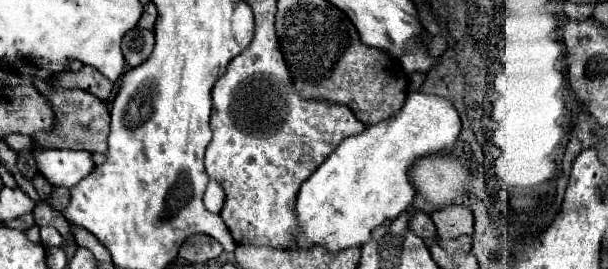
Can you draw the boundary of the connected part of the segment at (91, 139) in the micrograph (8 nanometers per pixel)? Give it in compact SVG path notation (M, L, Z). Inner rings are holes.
M51 86L49 92L43 94L53 112L55 112L55 124L49 132L35 132L31 136L33 144L29 152L21 152L17 158L17 168L23 174L23 178L31 180L35 176L35 152L47 150L47 148L71 148L71 150L87 150L87 152L105 152L107 150L107 134L109 134L109 110L107 106L93 94L85 90L69 90L69 88L55 88Z

